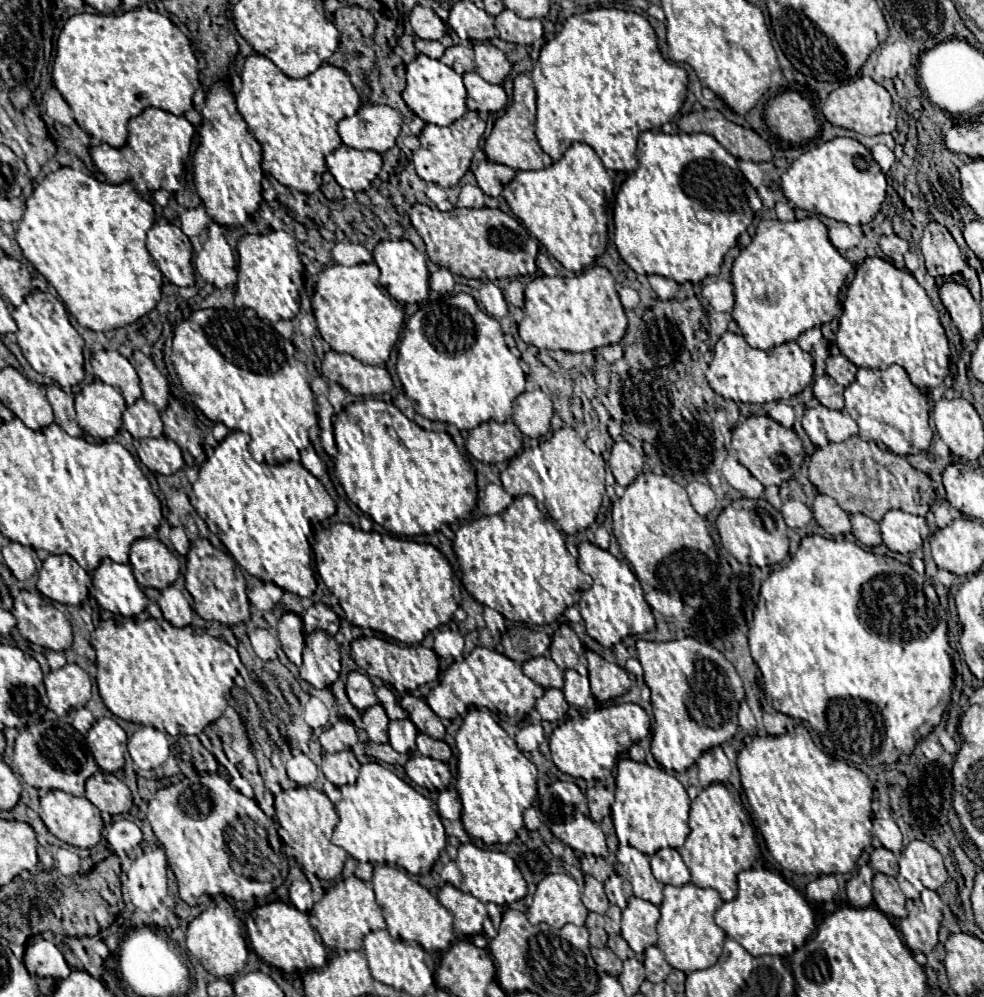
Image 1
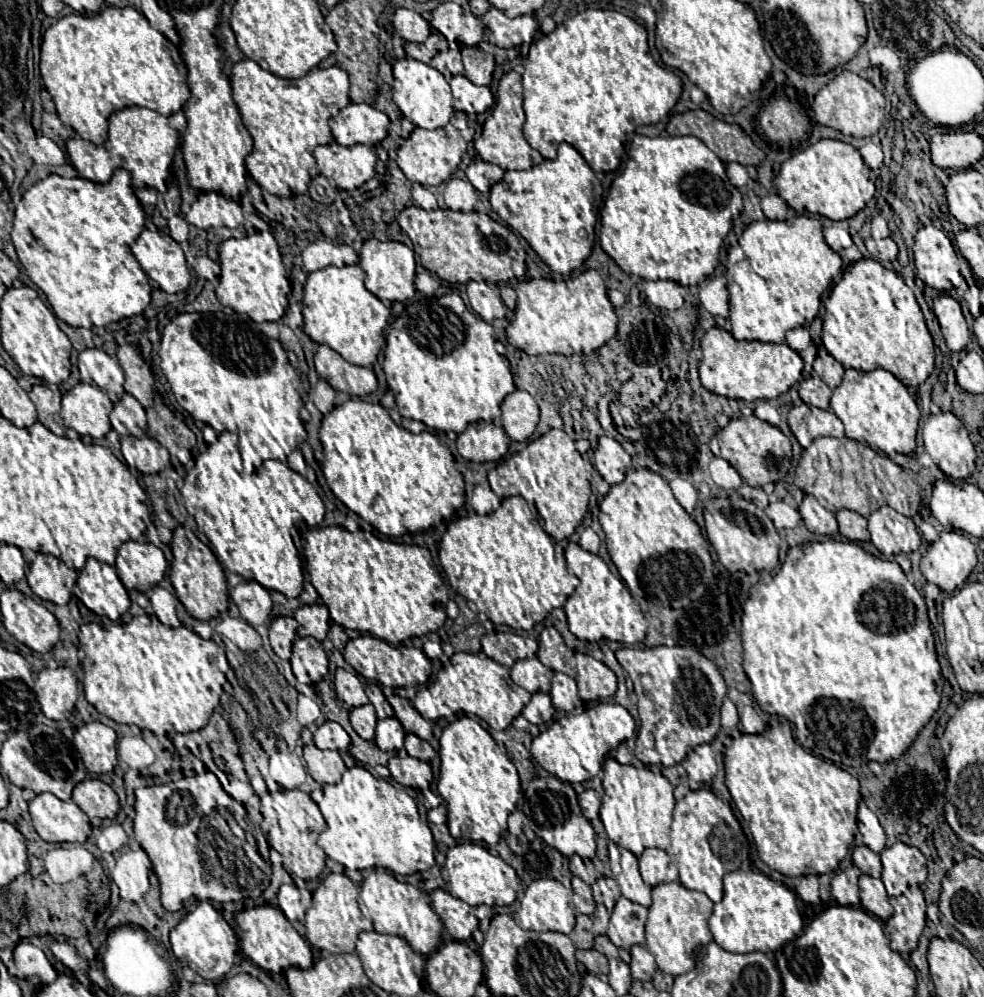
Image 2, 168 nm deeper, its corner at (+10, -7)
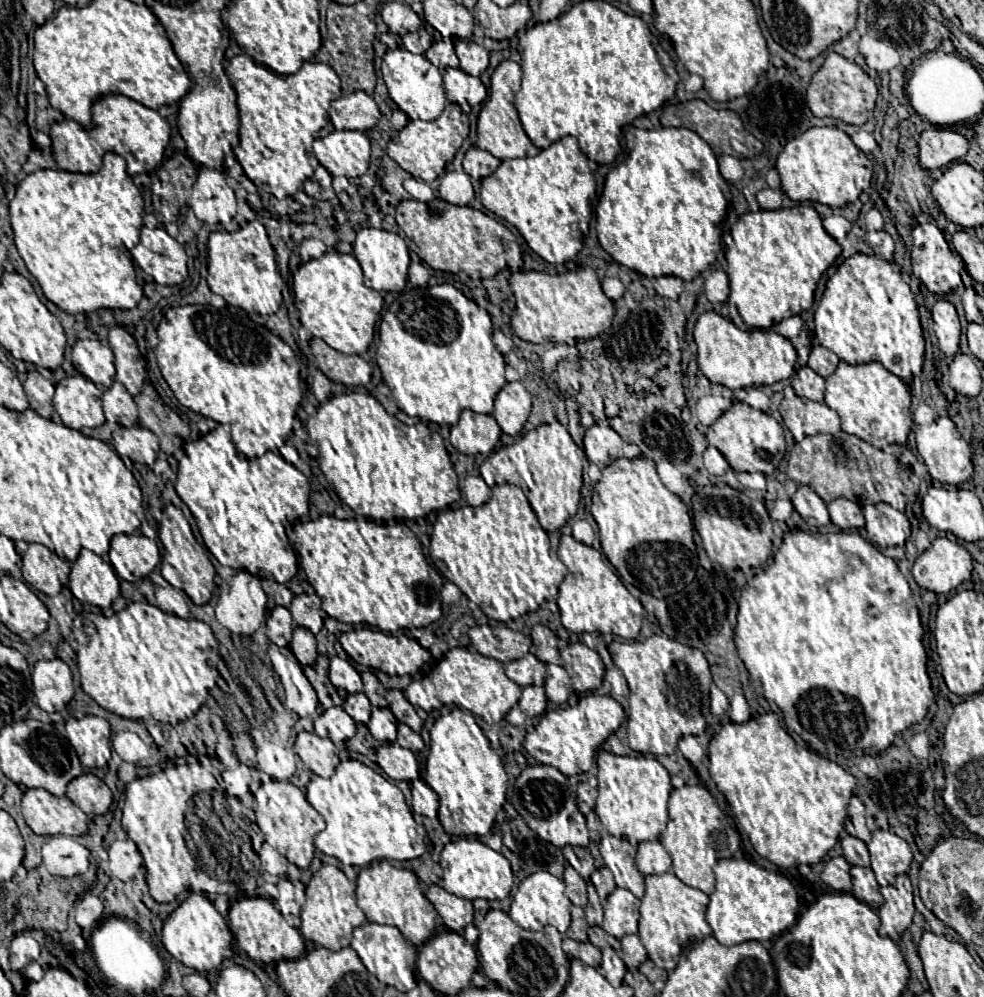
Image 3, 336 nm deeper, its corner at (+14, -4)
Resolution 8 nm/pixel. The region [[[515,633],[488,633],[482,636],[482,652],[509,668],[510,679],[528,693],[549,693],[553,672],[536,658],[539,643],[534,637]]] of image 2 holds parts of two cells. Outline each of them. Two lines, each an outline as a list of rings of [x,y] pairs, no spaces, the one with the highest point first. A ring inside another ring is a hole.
[[[488,633],[482,636],[482,652],[504,667],[512,668],[521,659],[536,657],[539,643],[534,637],[523,637],[515,633]]]
[[[536,657],[521,659],[509,668],[510,679],[528,693],[549,693],[553,672]]]

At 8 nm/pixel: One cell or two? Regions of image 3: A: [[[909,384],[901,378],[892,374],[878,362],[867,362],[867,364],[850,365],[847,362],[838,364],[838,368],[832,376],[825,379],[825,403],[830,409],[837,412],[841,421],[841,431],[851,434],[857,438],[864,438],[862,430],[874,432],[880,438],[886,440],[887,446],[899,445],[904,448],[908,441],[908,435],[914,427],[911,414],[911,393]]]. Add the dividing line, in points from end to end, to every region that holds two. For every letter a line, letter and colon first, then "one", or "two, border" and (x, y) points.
A: one

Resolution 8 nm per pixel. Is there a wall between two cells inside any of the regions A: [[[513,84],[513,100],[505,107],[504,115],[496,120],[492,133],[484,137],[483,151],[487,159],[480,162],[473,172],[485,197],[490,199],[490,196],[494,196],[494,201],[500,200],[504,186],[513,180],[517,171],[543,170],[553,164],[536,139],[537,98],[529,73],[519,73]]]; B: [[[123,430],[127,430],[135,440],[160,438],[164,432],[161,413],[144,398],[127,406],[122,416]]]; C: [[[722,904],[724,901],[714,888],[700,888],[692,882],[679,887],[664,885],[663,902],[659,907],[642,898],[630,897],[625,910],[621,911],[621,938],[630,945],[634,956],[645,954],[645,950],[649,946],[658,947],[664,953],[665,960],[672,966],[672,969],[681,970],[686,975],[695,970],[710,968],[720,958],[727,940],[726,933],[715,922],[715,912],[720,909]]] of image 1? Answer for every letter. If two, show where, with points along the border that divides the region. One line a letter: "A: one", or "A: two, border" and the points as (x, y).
A: two, border (486, 159), (495, 163), (504, 163), (516, 171)
B: one
C: two, border (659, 907), (656, 926), (655, 945)

